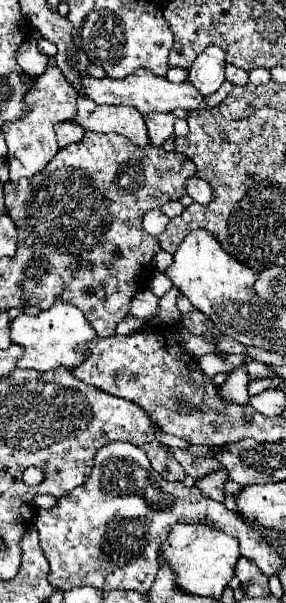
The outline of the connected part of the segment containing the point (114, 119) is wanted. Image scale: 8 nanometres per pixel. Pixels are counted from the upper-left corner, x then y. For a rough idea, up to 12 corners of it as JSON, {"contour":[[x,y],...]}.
{"contour":[[79,96],[75,122],[151,144],[141,112]]}

